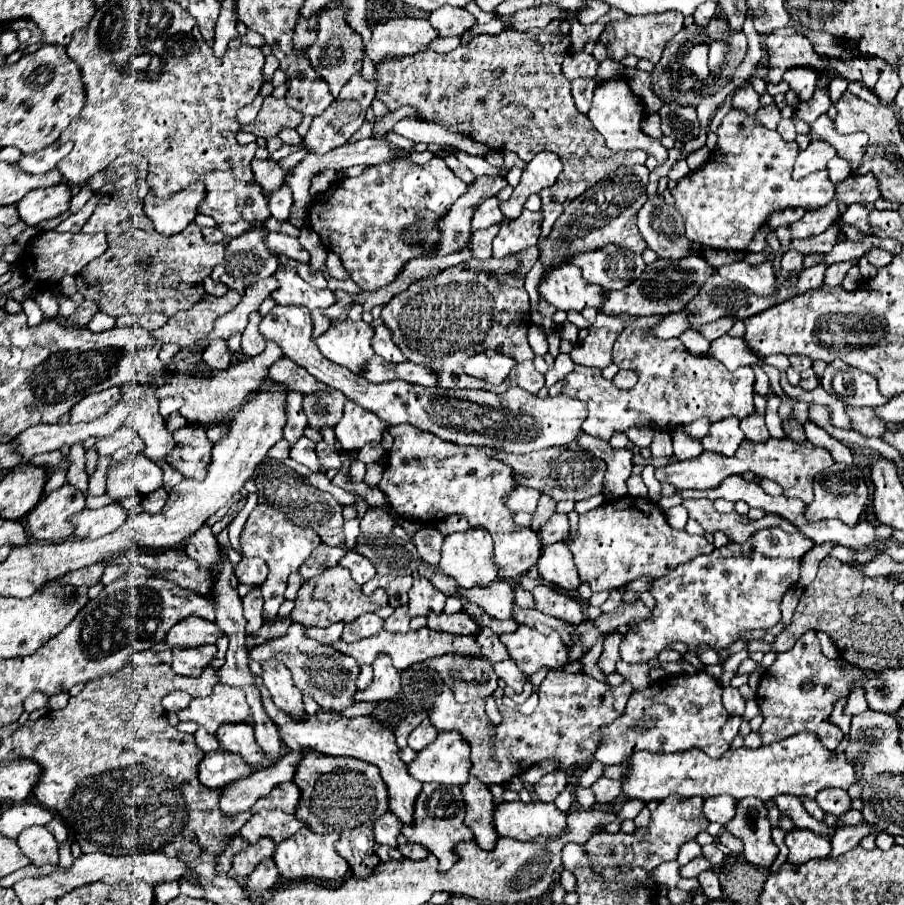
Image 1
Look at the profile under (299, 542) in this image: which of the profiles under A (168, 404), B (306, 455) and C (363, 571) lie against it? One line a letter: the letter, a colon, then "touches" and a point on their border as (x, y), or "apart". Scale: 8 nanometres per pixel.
A: apart
B: apart
C: apart

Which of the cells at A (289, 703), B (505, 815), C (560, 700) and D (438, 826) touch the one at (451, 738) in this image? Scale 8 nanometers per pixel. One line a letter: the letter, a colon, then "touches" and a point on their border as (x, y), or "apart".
A: apart
B: apart
C: touches (466, 742)
D: touches (440, 783)

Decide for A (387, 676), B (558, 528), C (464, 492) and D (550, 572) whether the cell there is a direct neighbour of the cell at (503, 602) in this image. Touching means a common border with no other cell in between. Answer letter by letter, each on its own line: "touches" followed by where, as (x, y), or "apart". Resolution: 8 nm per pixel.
A: apart
B: apart
C: touches (505, 579)
D: apart

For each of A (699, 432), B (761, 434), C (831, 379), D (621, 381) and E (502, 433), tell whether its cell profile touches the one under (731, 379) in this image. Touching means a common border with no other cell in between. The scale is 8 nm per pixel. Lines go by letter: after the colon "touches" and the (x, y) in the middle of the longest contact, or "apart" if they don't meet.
A: touches (697, 419)
B: touches (754, 408)
C: apart
D: touches (625, 388)
E: touches (582, 402)

